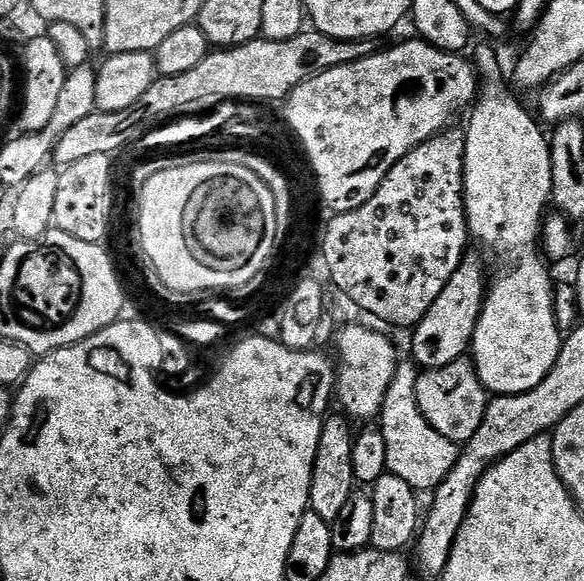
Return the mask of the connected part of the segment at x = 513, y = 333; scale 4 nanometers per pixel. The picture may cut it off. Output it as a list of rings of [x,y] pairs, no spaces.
[[[483,43],[473,54],[479,73],[479,94],[470,108],[471,120],[465,126],[465,169],[463,170],[463,208],[467,211],[467,230],[470,238],[484,243],[491,250],[500,267],[499,276],[490,280],[483,300],[483,312],[475,322],[475,332],[469,348],[481,385],[492,396],[520,395],[537,389],[553,369],[559,356],[561,332],[554,317],[555,287],[547,272],[548,260],[541,254],[540,239],[543,220],[553,196],[553,165],[551,145],[544,128],[515,100],[513,92],[503,80],[503,67],[489,44]]]

